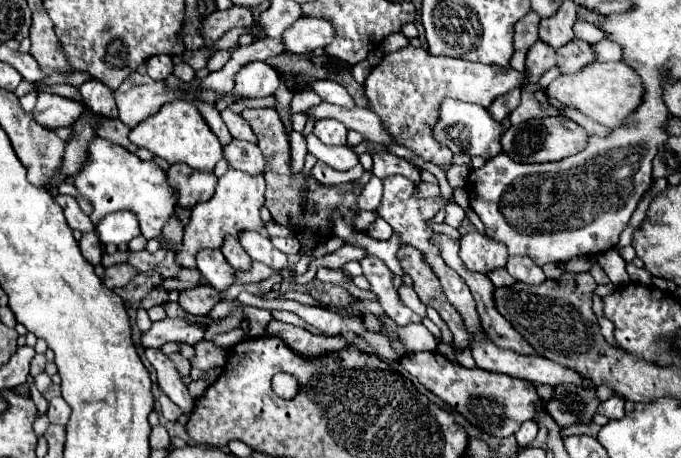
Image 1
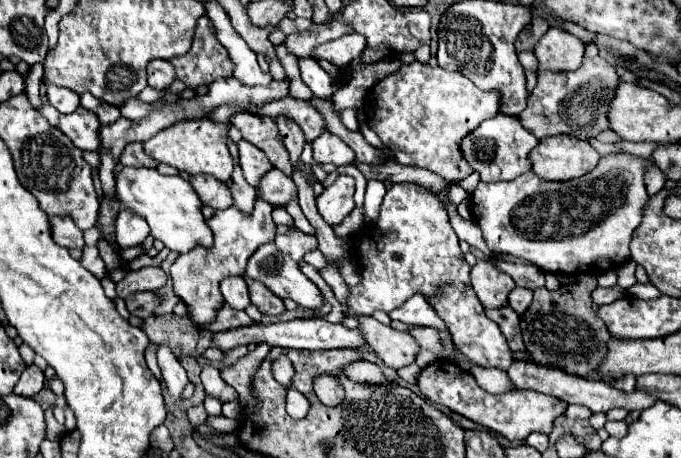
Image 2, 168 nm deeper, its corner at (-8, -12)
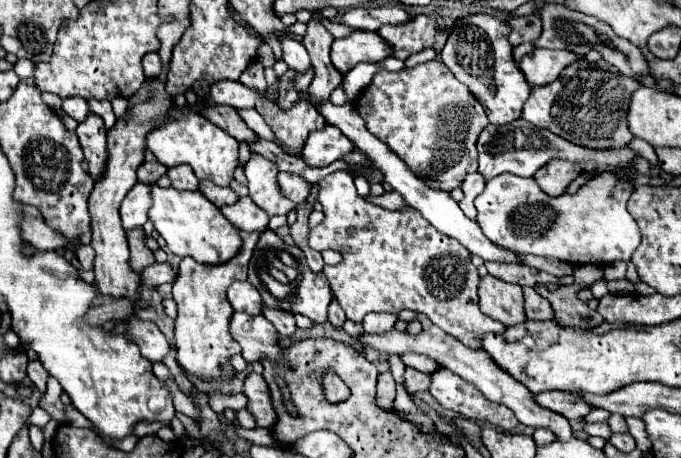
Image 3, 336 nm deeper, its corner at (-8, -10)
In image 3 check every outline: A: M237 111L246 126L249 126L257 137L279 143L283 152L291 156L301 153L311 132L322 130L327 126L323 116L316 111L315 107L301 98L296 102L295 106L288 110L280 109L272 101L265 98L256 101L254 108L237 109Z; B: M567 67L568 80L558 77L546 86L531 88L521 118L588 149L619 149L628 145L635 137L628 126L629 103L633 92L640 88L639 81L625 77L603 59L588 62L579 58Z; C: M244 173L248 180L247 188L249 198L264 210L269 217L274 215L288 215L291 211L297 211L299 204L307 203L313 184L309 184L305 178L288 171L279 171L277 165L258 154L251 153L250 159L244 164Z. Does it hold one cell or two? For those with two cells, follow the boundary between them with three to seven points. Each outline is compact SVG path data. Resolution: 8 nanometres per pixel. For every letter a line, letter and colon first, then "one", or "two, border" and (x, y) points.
A: two, border (253, 108), (266, 125), (279, 142)
B: one
C: two, border (279, 171), (276, 175), (279, 190), (285, 197), (298, 204)

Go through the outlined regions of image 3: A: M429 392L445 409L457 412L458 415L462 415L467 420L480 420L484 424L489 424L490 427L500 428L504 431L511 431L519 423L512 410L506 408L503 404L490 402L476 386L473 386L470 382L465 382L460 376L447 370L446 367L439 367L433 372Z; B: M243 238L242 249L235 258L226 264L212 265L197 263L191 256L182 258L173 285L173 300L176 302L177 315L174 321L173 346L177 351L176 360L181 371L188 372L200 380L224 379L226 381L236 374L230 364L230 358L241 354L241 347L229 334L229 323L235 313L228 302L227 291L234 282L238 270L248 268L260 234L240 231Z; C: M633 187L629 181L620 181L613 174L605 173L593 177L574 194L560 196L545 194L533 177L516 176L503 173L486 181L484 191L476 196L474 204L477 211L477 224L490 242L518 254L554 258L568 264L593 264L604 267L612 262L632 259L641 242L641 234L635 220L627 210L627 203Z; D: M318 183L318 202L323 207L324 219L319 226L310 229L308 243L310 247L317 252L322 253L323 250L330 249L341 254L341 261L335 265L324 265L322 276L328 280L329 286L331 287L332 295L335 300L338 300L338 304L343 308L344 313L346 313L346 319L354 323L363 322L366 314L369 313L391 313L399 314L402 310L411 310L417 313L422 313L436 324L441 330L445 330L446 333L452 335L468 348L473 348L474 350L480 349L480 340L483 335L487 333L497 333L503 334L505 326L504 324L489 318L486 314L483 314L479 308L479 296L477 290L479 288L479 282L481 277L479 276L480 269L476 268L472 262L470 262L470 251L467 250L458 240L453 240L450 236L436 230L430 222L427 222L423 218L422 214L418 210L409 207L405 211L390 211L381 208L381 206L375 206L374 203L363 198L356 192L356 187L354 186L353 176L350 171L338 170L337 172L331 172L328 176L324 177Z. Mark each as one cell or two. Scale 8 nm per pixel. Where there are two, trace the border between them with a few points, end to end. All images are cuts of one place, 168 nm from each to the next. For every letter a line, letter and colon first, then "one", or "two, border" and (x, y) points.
A: one
B: one
C: one
D: one

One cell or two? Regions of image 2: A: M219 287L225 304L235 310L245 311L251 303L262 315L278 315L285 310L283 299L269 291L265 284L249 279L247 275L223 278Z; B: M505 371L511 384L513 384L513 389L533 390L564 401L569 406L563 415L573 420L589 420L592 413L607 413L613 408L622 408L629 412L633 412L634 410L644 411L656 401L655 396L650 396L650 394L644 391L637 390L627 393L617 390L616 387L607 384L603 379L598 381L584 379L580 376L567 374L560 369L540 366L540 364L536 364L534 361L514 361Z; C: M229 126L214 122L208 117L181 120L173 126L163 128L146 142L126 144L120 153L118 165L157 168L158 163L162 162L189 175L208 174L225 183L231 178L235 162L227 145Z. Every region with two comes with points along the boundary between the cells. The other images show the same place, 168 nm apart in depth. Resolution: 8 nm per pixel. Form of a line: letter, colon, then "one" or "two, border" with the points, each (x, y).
A: two, border (240, 277), (247, 285), (251, 302)
B: two, border (568, 404), (580, 403), (593, 412)
C: two, border (143, 142), (143, 150), (158, 162)

